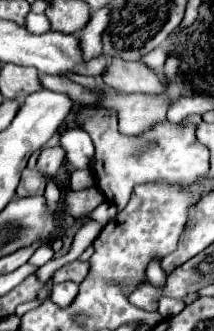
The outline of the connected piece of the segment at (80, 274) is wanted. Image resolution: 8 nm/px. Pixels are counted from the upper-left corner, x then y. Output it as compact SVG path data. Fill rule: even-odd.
M71 262L71 264L67 264L67 266L63 266L63 268L59 268L55 274L53 274L53 278L51 278L51 284L55 286L55 284L61 284L61 282L65 282L65 280L71 280L71 282L75 282L75 284L81 284L83 280L85 280L85 274L89 272L89 262Z

